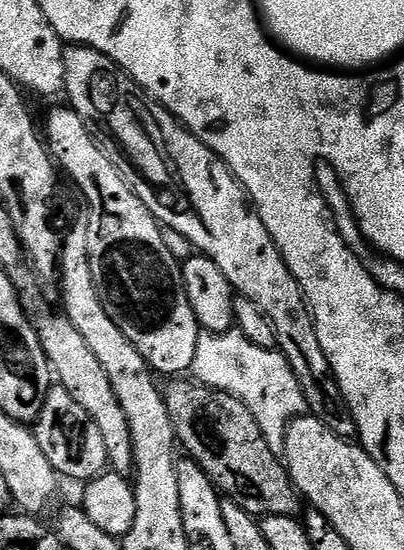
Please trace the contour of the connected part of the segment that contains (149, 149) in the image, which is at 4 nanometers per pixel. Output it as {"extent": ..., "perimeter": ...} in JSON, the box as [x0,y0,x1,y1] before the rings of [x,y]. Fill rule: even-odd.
{"extent":[63,46,356,438],"perimeter":[[[71,46],[66,49],[63,53],[63,61],[65,62],[65,96],[68,96],[69,106],[75,111],[75,113],[82,118],[85,122],[85,126],[90,132],[95,136],[95,140],[99,143],[100,148],[106,150],[108,158],[114,162],[117,166],[117,170],[123,173],[125,182],[133,191],[137,194],[137,198],[141,198],[141,202],[145,202],[147,209],[155,215],[156,220],[159,221],[160,225],[164,229],[176,232],[179,236],[184,236],[189,243],[192,244],[194,251],[196,253],[208,256],[213,263],[221,270],[221,274],[225,274],[225,278],[229,278],[232,289],[238,295],[249,298],[253,301],[259,309],[266,314],[268,322],[273,326],[275,331],[275,343],[277,345],[278,351],[282,352],[284,358],[289,362],[289,366],[293,370],[293,374],[297,378],[297,382],[301,386],[301,390],[305,394],[307,399],[307,407],[309,409],[310,415],[317,417],[317,419],[323,423],[326,428],[333,430],[333,434],[342,436],[344,438],[351,438],[356,435],[356,430],[354,424],[351,423],[350,419],[345,415],[345,405],[342,396],[339,394],[339,383],[332,378],[331,367],[329,362],[325,358],[325,350],[321,350],[321,342],[317,342],[317,330],[315,329],[315,320],[311,316],[311,310],[307,306],[307,299],[303,296],[303,291],[298,282],[293,278],[293,274],[289,270],[289,266],[283,260],[282,254],[277,250],[277,246],[273,242],[273,238],[269,234],[269,230],[265,230],[265,226],[261,222],[259,213],[254,211],[252,205],[249,203],[249,197],[243,190],[242,184],[236,180],[235,175],[233,175],[227,168],[227,163],[224,160],[220,160],[219,155],[213,150],[209,150],[203,143],[198,140],[196,136],[187,128],[184,128],[170,112],[167,112],[158,104],[157,101],[152,100],[122,68],[117,68],[115,63],[109,59],[105,54],[101,54],[97,50],[86,46]],[[127,156],[131,159],[131,164],[139,172],[130,172],[127,169]]]}

